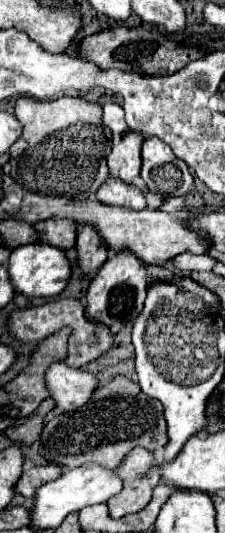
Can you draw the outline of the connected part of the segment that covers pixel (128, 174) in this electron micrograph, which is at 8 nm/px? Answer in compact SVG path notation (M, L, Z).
M127 131L107 157L109 173L125 183L131 183L141 169L141 145L143 135L137 131Z

